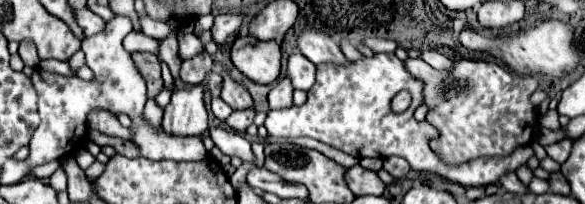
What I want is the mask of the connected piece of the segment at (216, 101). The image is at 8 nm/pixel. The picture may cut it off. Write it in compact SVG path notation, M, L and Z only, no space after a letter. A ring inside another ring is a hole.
M214 97L214 99L212 99L212 113L214 113L220 121L224 121L224 119L232 113L232 109L230 109L220 97Z

